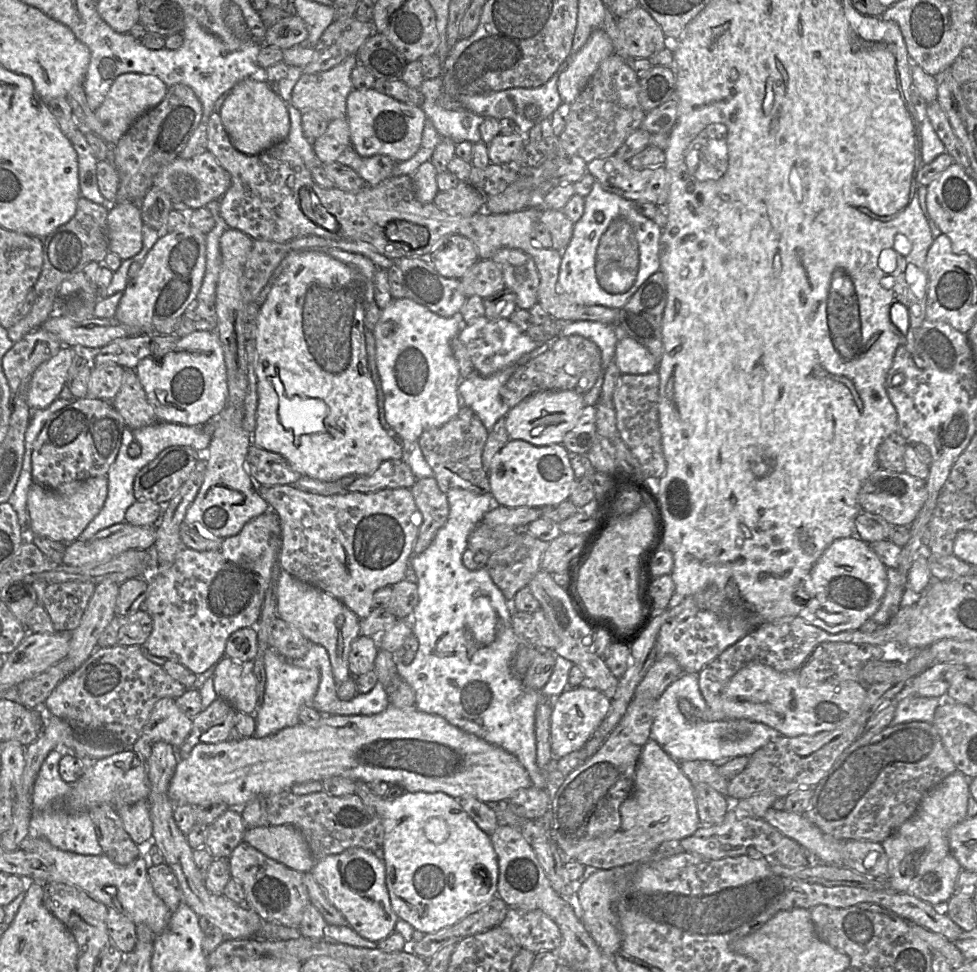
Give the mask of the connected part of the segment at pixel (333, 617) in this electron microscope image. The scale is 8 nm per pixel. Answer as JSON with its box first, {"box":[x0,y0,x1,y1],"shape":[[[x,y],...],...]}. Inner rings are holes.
{"box":[277,570,360,684],"shape":[[[281,570],[277,585],[278,617],[295,626],[312,643],[323,646],[329,654],[337,684],[352,677],[349,654],[354,640],[360,636],[360,619],[341,601],[321,589]]]}

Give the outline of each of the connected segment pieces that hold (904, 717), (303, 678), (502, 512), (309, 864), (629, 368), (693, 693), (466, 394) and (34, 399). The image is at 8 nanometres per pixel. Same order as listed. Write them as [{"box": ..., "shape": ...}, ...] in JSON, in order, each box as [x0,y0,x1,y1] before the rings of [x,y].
[{"box":[890,695,950,725],"shape":[[[916,695],[904,697],[897,703],[894,718],[890,725],[897,725],[913,721],[932,723],[935,710],[941,703],[950,701],[950,697],[920,697]]]},{"box":[254,648,320,738],"shape":[[[272,648],[265,652],[264,668],[266,673],[264,697],[254,714],[256,720],[254,736],[257,738],[272,735],[283,728],[300,723],[299,712],[304,706],[312,706],[320,682],[320,673],[317,669],[296,667]]]},{"box":[481,505,541,527],"shape":[[[499,505],[486,512],[481,522],[488,526],[527,527],[529,523],[540,518],[541,515],[539,507]]]},{"box":[243,824,316,872],"shape":[[[289,824],[247,828],[243,841],[299,872],[310,872],[316,861],[302,833]]]},{"box":[614,336,658,374],"shape":[[[630,336],[617,342],[614,360],[621,374],[647,374],[658,365],[648,349]]]},{"box":[650,673,783,762],"shape":[[[682,673],[672,682],[654,704],[653,723],[650,731],[650,739],[676,761],[707,760],[714,762],[721,758],[735,758],[738,756],[750,756],[756,750],[783,736],[777,730],[762,723],[753,723],[752,731],[741,740],[730,741],[724,738],[724,730],[727,729],[726,721],[708,721],[700,718],[697,721],[687,719],[678,707],[680,698],[687,699],[701,713],[706,712],[707,705],[699,689],[698,676],[692,673]]]},{"box":[459,364,518,432],"shape":[[[513,364],[490,376],[473,372],[459,383],[462,403],[477,414],[489,432],[511,409],[502,401],[500,389],[518,368],[517,364]]]},{"box":[27,346,76,412],"shape":[[[71,346],[63,347],[56,356],[41,364],[34,372],[27,398],[33,412],[47,408],[59,398],[76,354]]]}]

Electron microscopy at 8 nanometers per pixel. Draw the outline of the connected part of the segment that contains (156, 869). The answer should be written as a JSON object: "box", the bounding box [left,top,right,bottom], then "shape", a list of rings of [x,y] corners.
{"box":[147,863,183,913],"shape":[[[161,863],[149,867],[147,875],[155,894],[165,903],[170,912],[174,913],[183,898],[173,870],[166,863]]]}

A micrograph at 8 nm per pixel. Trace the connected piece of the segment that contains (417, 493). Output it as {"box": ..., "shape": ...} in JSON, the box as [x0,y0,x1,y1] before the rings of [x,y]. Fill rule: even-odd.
{"box":[410,477,449,555],"shape":[[[435,477],[416,479],[410,488],[414,501],[422,515],[417,539],[413,546],[413,555],[422,553],[433,541],[437,531],[446,523],[449,503]]]}

